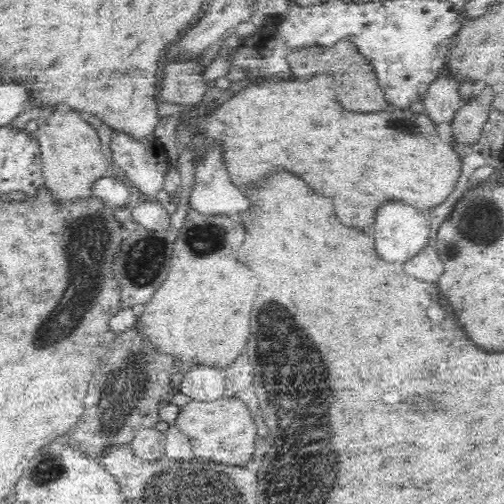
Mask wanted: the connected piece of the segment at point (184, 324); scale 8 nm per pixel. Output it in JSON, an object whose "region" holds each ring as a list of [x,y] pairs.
{"region":[[[188,211],[182,222],[182,228],[180,228],[178,236],[172,244],[170,252],[170,272],[166,276],[166,280],[162,282],[160,288],[156,288],[154,294],[151,294],[150,298],[146,300],[138,309],[137,322],[134,327],[138,336],[142,337],[142,340],[148,341],[150,345],[154,345],[155,352],[162,353],[162,356],[170,357],[172,362],[186,362],[190,366],[210,366],[214,368],[226,369],[236,358],[238,354],[242,352],[242,348],[246,346],[248,342],[248,334],[250,334],[250,310],[252,310],[252,304],[254,304],[254,294],[258,292],[256,288],[256,280],[248,280],[250,278],[250,272],[246,266],[242,266],[238,260],[234,260],[234,252],[238,252],[238,248],[242,246],[244,242],[244,234],[242,234],[242,226],[238,226],[238,220],[234,220],[230,214],[220,214],[220,216],[212,216],[200,214],[196,211]]]}

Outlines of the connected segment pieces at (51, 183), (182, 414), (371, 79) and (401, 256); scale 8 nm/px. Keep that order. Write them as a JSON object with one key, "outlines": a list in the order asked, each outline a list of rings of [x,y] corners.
{"outlines":[[[[55,110],[45,120],[45,125],[39,126],[34,132],[41,150],[44,188],[62,205],[89,200],[94,196],[93,186],[97,184],[97,180],[114,172],[111,160],[102,153],[96,129],[84,121],[82,115],[76,111]]],[[[226,394],[212,402],[192,399],[181,407],[175,425],[189,438],[196,457],[228,466],[246,466],[252,460],[258,428],[246,403]]],[[[343,39],[336,42],[328,48],[320,48],[318,46],[302,47],[302,50],[294,50],[289,56],[291,70],[298,78],[310,78],[314,74],[326,73],[336,80],[336,92],[338,92],[338,100],[342,102],[342,106],[346,110],[354,110],[354,112],[378,112],[378,110],[386,110],[390,108],[392,103],[386,99],[384,87],[380,86],[377,76],[374,76],[375,70],[368,64],[368,60],[363,54],[358,52],[351,39]]],[[[402,202],[382,206],[374,228],[376,250],[386,262],[408,262],[428,246],[431,230],[418,210]]]]}

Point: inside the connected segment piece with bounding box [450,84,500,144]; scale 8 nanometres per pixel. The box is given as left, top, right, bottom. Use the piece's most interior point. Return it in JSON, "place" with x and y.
{"place":[467,123]}

